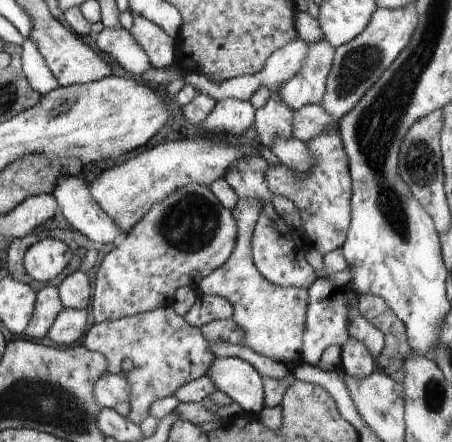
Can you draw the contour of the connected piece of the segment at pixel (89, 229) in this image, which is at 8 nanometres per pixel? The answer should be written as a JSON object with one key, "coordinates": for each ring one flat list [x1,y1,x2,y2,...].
{"coordinates":[[82,175,60,178,52,195,66,222,96,246,114,243,120,234,129,232,117,226,90,197]]}

